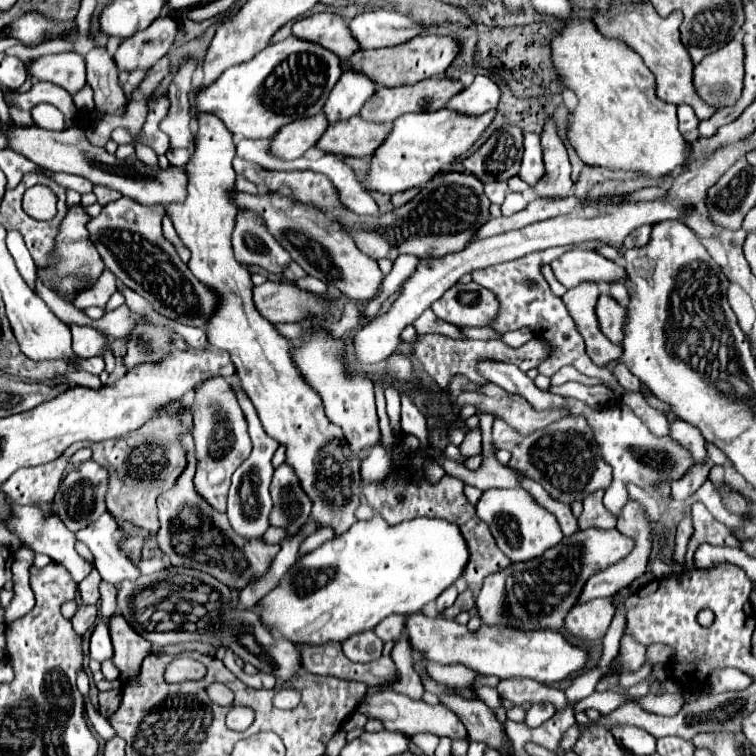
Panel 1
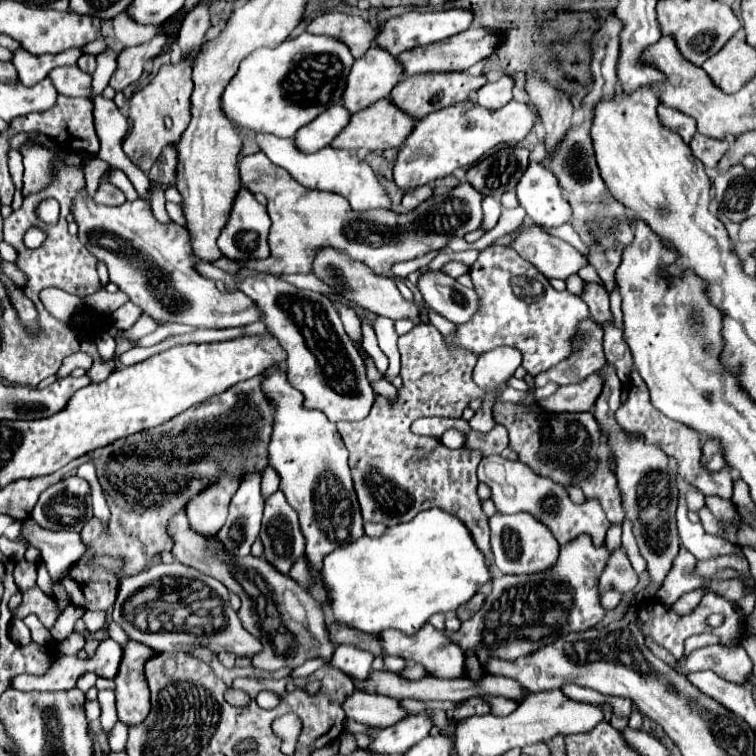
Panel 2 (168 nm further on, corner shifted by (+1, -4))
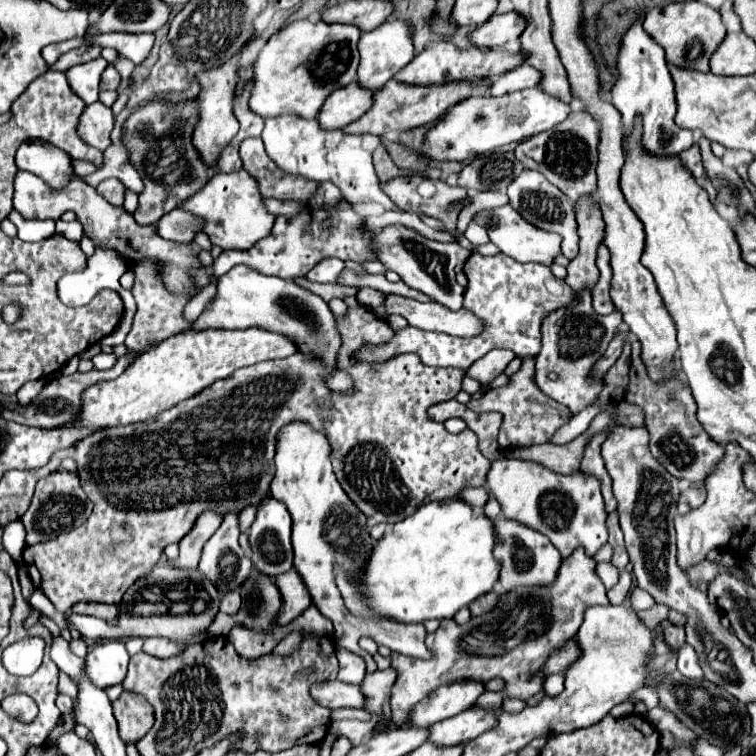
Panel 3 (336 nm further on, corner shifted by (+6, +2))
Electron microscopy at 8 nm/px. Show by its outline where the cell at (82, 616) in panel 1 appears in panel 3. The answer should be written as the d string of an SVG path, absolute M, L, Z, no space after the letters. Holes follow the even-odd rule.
M77 603L71 609L77 615L91 615L91 617L99 617L103 621L113 621L119 611L117 605L107 605L107 603Z

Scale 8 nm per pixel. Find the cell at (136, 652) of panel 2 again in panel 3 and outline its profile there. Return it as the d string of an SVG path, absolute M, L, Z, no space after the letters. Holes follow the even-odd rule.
M123 691L121 697L113 701L113 713L125 743L135 743L153 727L153 707L139 693Z

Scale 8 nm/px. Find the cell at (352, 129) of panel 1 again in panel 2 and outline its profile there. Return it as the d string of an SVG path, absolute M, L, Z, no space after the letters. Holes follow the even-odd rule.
M386 97L358 113L354 113L348 127L330 145L336 149L368 149L368 151L382 153L388 147L400 147L406 141L406 137L410 135L410 131L414 129L414 123L416 123L416 119L410 119L410 115L406 115L404 111L398 111L390 103L390 97Z

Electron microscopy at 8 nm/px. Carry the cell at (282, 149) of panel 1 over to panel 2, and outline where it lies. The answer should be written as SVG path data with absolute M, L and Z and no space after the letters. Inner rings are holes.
M342 103L328 107L322 115L318 115L318 119L314 119L296 133L296 147L300 151L312 153L330 145L332 139L350 123L350 117L352 115L342 107Z

